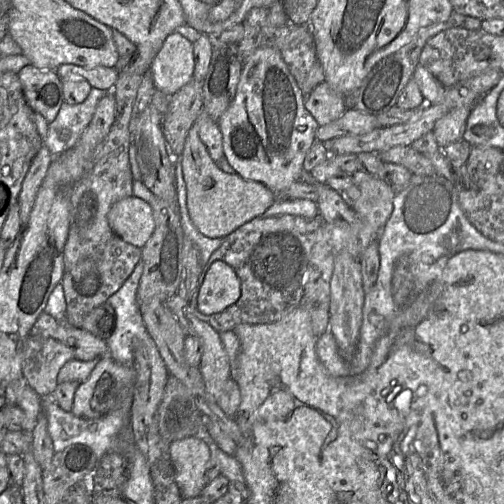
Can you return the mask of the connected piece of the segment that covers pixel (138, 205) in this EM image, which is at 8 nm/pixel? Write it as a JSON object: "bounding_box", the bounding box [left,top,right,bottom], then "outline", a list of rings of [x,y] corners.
{"bounding_box":[108,195,155,249],"outline":[[[133,195],[112,205],[108,212],[108,223],[114,234],[140,249],[155,227],[151,205]]]}

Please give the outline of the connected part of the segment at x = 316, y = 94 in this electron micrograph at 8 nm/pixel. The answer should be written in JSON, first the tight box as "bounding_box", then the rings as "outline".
{"bounding_box":[304,82,346,126],"outline":[[[326,82],[317,85],[305,97],[304,106],[320,126],[340,118],[346,111],[345,96]]]}

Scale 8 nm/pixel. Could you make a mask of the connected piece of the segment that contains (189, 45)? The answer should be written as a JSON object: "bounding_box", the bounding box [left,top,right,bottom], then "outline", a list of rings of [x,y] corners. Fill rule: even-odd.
{"bounding_box":[150,31,193,95],"outline":[[[174,31],[164,40],[150,72],[157,90],[172,95],[193,80],[193,43]]]}

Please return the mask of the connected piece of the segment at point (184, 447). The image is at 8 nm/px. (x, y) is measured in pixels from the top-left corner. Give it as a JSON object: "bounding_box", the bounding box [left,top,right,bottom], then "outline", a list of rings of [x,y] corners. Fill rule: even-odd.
{"bounding_box":[169,436,210,499],"outline":[[[194,436],[186,437],[170,443],[169,452],[182,499],[199,496],[206,486],[205,473],[210,459],[207,444]]]}

